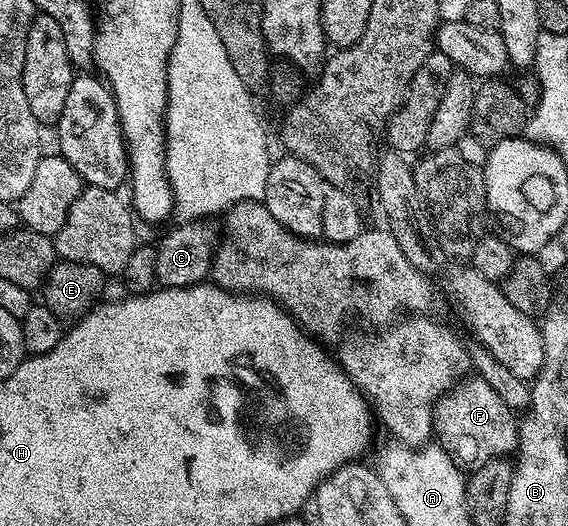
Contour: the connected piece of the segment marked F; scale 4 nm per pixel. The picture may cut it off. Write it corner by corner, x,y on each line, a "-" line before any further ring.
471,375
468,381
460,380
454,387
448,389
435,404
433,437
437,444
455,460
460,469
474,471
494,460
495,457
506,458
514,454
519,447
519,426
516,414
507,406
505,399
501,399
501,395
497,395
497,391
493,391
493,387
489,387
489,383
485,383
482,377

